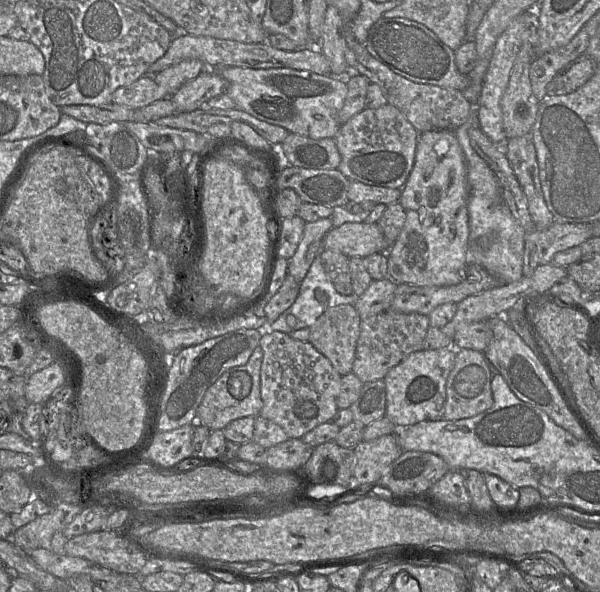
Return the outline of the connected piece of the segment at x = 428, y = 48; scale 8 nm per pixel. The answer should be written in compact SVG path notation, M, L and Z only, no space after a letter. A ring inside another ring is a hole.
M381 17L368 32L365 42L368 53L394 73L419 84L435 85L464 91L470 84L469 75L459 72L455 51L444 44L426 26L407 18Z

